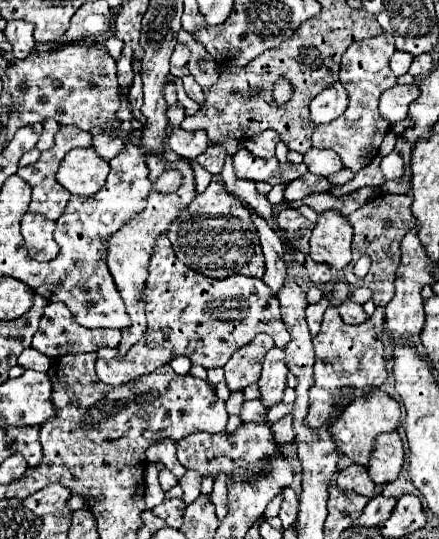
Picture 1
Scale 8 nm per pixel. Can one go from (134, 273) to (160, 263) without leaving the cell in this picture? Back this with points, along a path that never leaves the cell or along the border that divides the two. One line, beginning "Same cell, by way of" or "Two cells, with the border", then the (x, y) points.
Two cells, with the border (147, 327), (144, 310), (144, 288), (149, 276), (150, 258), (154, 251), (156, 238), (159, 235), (166, 234)

